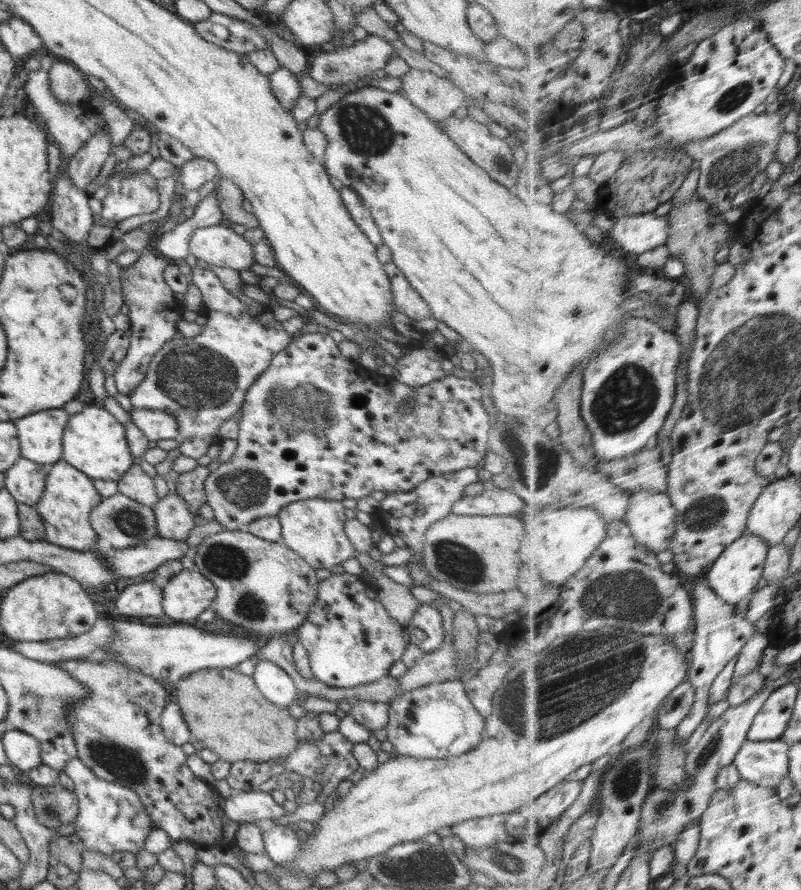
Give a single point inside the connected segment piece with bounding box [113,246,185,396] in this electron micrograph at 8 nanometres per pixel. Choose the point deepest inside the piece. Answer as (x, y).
(153, 310)

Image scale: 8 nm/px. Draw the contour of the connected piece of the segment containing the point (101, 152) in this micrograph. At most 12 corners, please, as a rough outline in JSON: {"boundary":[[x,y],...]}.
{"boundary":[[102,128],[67,162],[78,190],[100,174],[112,150]]}

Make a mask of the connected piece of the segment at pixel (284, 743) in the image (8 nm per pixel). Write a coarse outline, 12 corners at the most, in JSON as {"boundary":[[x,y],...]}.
{"boundary":[[238,669],[168,687],[193,742],[226,762],[284,759],[296,717]]}

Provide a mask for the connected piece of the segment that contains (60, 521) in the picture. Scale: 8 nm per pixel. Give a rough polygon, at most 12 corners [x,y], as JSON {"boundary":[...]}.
{"boundary":[[61,459],[35,509],[44,540],[75,551],[98,542],[93,479]]}

